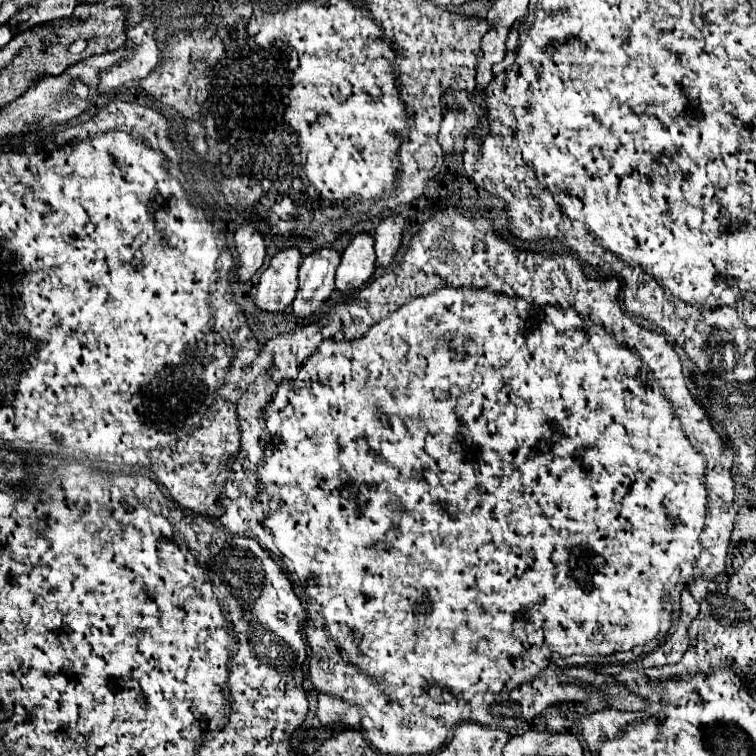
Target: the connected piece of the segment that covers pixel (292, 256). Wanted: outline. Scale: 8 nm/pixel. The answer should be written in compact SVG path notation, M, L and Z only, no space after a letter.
M285 247L275 253L269 267L263 271L255 303L263 311L283 311L297 291L297 269L301 263L301 251L297 247Z

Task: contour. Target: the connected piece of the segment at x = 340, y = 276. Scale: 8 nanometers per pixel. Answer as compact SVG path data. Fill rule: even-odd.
M357 233L351 243L347 245L347 249L343 251L341 255L341 265L337 269L337 275L335 275L335 285L337 289L343 293L343 295L353 295L355 289L361 289L369 277L373 275L375 271L375 261L377 261L377 255L375 255L375 249L373 249L373 235L371 233Z

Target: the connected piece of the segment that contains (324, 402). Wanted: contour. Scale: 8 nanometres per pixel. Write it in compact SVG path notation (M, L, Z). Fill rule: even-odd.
M453 207L453 209L443 209L443 210L441 210L441 211L438 211L438 212L437 212L437 213L436 213L436 214L435 214L435 215L433 215L433 217L431 217L431 218L430 218L430 219L428 219L428 220L427 220L427 221L425 221L425 222L424 222L424 223L423 223L423 224L422 224L422 229L421 229L421 230L420 230L420 231L419 231L419 232L418 232L418 233L417 233L417 235L416 235L416 236L413 236L413 237L412 237L412 238L411 238L411 240L410 240L410 244L409 244L409 247L407 247L407 251L405 251L405 253L403 253L403 257L405 257L405 259L403 259L403 261L399 261L399 263L397 263L397 267L395 267L395 271L393 271L393 275L391 275L391 277L375 277L375 279L373 279L373 281L371 281L371 283L369 283L369 285L367 285L367 289L365 289L365 291L367 291L367 293L365 293L365 291L361 291L361 293L359 293L359 295L355 295L355 299L353 299L353 301L355 301L355 303L347 303L347 301L343 301L343 299L341 299L341 301L339 301L339 303L333 303L333 305L331 305L331 309L329 309L329 311L325 311L325 313L317 313L317 315L313 315L313 317L311 317L311 319L309 319L309 321L307 321L307 323L305 323L305 325L301 325L301 327L295 327L295 329L293 329L293 331L289 331L289 333L283 333L283 335L279 335L279 337L275 337L275 339L270 339L270 341L268 341L268 342L266 342L266 343L265 343L265 348L267 348L267 349L269 349L269 350L271 350L271 351L272 351L272 352L273 352L273 362L272 362L272 367L271 367L271 368L270 368L270 369L269 369L269 370L268 370L268 371L267 371L267 373L268 373L268 375L267 375L267 377L265 377L265 380L261 380L261 379L259 379L259 380L258 380L258 381L256 381L256 382L254 382L254 383L253 383L253 384L252 384L252 385L251 385L251 386L250 386L250 387L249 387L249 388L248 388L248 391L246 391L246 392L245 392L245 393L244 393L244 394L243 394L243 395L242 395L242 396L241 396L241 397L240 397L240 399L239 399L239 401L238 401L238 402L237 402L237 404L236 404L236 411L237 411L237 415L238 415L238 417L239 417L239 427L240 427L240 450L239 450L239 453L238 453L238 454L237 454L237 456L236 456L236 457L235 457L235 459L234 459L234 460L233 460L233 461L232 461L232 462L231 462L231 463L229 463L229 464L227 464L227 465L226 465L226 466L225 466L225 467L226 467L226 469L227 469L227 470L231 470L231 471L228 471L228 472L229 472L229 477L227 477L227 479L225 479L225 483L223 483L223 489L225 489L225 493L226 493L226 499L224 499L224 500L226 500L226 510L225 510L225 512L227 512L227 513L225 513L225 515L223 515L223 517L221 517L221 521L223 521L223 525L225 525L225 527L227 527L227 529L231 529L231 533L237 533L237 535L245 535L245 537L253 537L253 539L257 539L257 541L259 541L259 543L261 543L261 547L263 547L263 549L265 549L265 551L271 551L271 555L275 555L275 557L279 557L279 559L281 559L281 561L283 561L283 565L285 565L285 571L286 571L286 572L287 572L287 575L289 575L289 579L291 579L291 581L297 581L297 585L295 585L295 589L297 589L297 595L299 595L299 599L301 599L301 603L303 603L303 609L305 609L305 613L307 613L307 621L305 621L305 631L307 631L307 637L309 637L309 647L311 647L311 657L309 657L309 673L311 673L311 681L313 681L313 685L315 685L315 689L317 689L317 691L323 691L323 693L331 693L331 695L335 695L335 697L339 697L339 699L343 699L343 701L345 701L345 703L349 703L349 705L357 705L357 707L361 707L361 709L365 709L365 713L367 713L367 717L363 717L363 719L361 719L361 729L363 729L363 731L365 731L365 737L367 737L367 739L369 739L369 741L371 741L371 743L373 743L373 747L375 747L375 749L379 749L379 751L383 751L383 753L395 753L395 755L401 755L401 753L431 753L431 751L435 751L435 749L439 749L439 747L441 747L441 745L443 745L443 743L445 743L445 739L447 739L447 735L449 735L449 731L451 731L451 730L452 730L452 729L453 729L453 728L454 728L454 727L456 727L456 726L457 726L457 725L461 725L461 723L465 723L465 717L487 717L487 723L485 723L485 725L487 725L487 727L493 727L493 729L505 729L505 727L507 727L507 725L511 725L511 719L513 719L513 721L517 721L517 719L519 719L519 718L520 718L520 719L521 719L521 720L523 720L523 721L527 721L527 722L531 722L531 723L527 723L527 725L529 725L529 727L531 727L531 729L549 729L549 731L551 731L551 733L565 733L565 731L569 731L569 733L575 733L575 731L577 731L577 729L575 729L575 721L573 721L573 713L571 713L571 711L569 711L569 707L567 707L567 705L561 705L561 703L583 703L583 701L587 701L587 699L589 699L589 697L591 697L591 695L589 695L589 689L587 689L587 687L583 687L583 685L575 685L575 683L565 683L565 681L561 681L561 679L559 679L559 671L561 671L561 669L555 669L555 665L549 665L549 663L555 663L555 661L557 661L557 659L561 659L561 657L569 657L569 655L575 655L575 653L583 653L583 655L593 655L593 656L589 656L589 657L587 657L587 663L595 663L595 664L608 664L608 663L611 663L611 662L612 662L612 660L613 660L613 657L612 657L612 656L611 656L611 655L610 655L610 654L614 654L614 660L615 660L615 662L620 662L620 663L628 663L628 662L630 662L630 661L634 661L634 660L637 660L637 659L638 659L638 658L639 658L639 657L641 657L641 656L640 656L640 655L642 655L642 654L646 654L646 653L649 653L649 652L651 652L651 651L652 651L652 649L650 649L650 648L653 648L653 645L652 645L652 644L653 644L653 643L654 643L654 644L656 644L656 643L657 643L657 642L656 642L656 641L654 641L654 642L653 642L653 640L657 640L657 641L661 641L661 640L662 640L662 639L664 639L664 638L665 638L665 635L667 635L667 631L669 631L669 629L671 629L671 623L673 623L673 621L672 621L672 619L671 619L671 615L672 615L672 613L673 613L673 610L672 610L672 603L671 603L671 601L670 601L670 600L669 600L669 597L668 597L668 595L667 595L667 590L668 590L668 588L669 588L669 587L673 587L673 589L675 589L675 587L677 587L677 585L679 585L679 583L683 583L683 582L686 582L686 581L687 581L687 579L693 579L693 577L703 577L703 579L713 579L713 577L717 577L717 575L721 575L721 573L723 573L723 571L725 571L725 562L726 562L726 559L727 559L727 558L726 558L726 557L727 557L727 555L728 555L728 553L727 553L727 551L728 551L728 547L729 547L729 543L730 543L730 538L731 538L731 533L732 533L732 530L733 530L733 525L734 525L734 522L735 522L735 513L737 513L737 511L735 511L735 505L733 505L733 479L731 479L731 467L733 467L733 451L731 451L731 449L729 449L729 447L725 447L725 445L723 445L723 441L721 441L721 437L717 437L717 435L715 435L715 433L717 433L717 431L715 431L715 429L713 429L713 427L711 427L711 423L709 423L709 419L707 419L707 415L705 415L705 411L703 411L703 407L701 407L701 405L699 405L699 403L697 403L697 399L695 399L695 397L693 397L693 395L691 395L691 391L689 391L689 389L687 389L687 385L685 385L685 379L683 379L683 371L681 371L681 361L679 361L679 357L677 357L677 353L675 353L675 351L673 351L673 347L671 347L671 343L667 343L667 341L665 341L665 337L661 337L661 335L659 335L659 333L653 333L653 331L651 331L651 329L645 329L645 327L641 327L641 325L637 325L637 323L635 323L635 321L633 321L633 319L631 319L631 317L629 317L629 315L627 315L627 313L623 313L623 309L621 309L621 307L619 307L619 303L617 303L617 291L619 291L619 279L617 279L617 277L615 277L615 275L609 275L609 277L607 277L607 275L605 275L605 277L595 277L595 275L591 275L591 273L589 273L589 271L585 271L585 269L583 269L583 265L581 265L581 263L579 263L579 259L575 259L575 257L573 257L573 255L571 255L571 253L569 253L569 251L565 251L565 249L563 249L563 251L553 251L553 249L535 249L535 247L525 247L525 249L521 249L521 247L517 247L517 245L513 245L513 243L509 243L509 241L507 241L507 239L505 239L505 237L503 237L503 235L501 235L501 233L497 233L497 231L495 231L495 229L493 229L493 219L489 219L489 217L483 217L483 215L479 215L479 217L473 217L473 215L465 215L465 213L463 213L463 211L461 211L461 209L457 209L457 207ZM483 283L485 283L485 285L487 285L487 287L489 287L489 289L491 289L491 291L497 291L497 293L491 293L491 291L489 291L489 289L443 289L443 287L475 287L475 285L483 285ZM507 291L509 291L509 293L511 293L511 295L513 295L513 293L525 293L525 299L527 299L527 301L533 301L533 303L534 303L534 304L535 304L535 305L533 305L533 303L527 303L527 301L525 301L525 299L523 299L523 297L505 297L505 295L507 295ZM564 304L573 304L573 306L571 306L571 307L568 307L568 308L567 308L567 309L564 309ZM343 329L355 329L355 330L354 330L354 331L356 331L356 332L354 332L354 333L352 333L352 331L350 331L350 335L348 335L348 336L349 336L349 337L350 337L350 339L349 339L349 337L347 337L347 335L345 335L345 331L343 331Z

